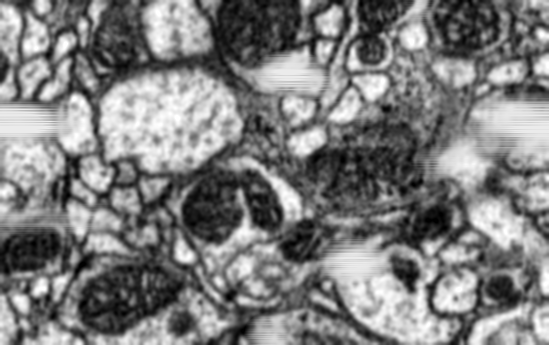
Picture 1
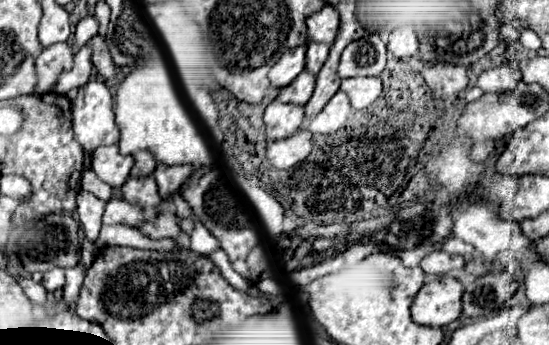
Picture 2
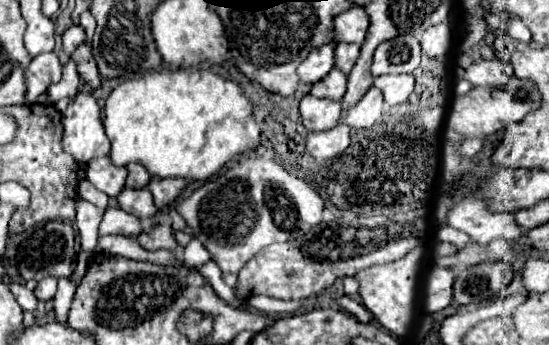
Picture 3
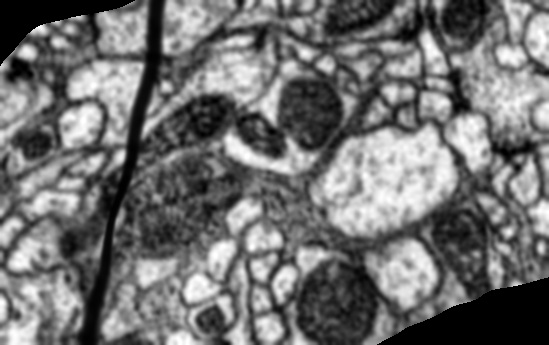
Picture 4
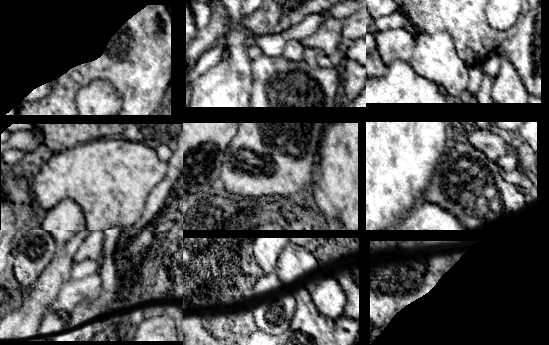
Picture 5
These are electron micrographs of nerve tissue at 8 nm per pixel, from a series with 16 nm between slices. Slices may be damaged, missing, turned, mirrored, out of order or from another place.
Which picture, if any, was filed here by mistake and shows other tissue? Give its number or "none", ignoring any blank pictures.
none

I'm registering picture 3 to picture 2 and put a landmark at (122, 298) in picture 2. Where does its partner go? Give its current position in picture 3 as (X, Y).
(113, 310)

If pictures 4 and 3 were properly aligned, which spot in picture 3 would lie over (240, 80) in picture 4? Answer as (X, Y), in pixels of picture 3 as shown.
(280, 267)

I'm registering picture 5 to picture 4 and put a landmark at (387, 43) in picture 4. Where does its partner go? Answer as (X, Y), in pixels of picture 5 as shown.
(339, 7)

